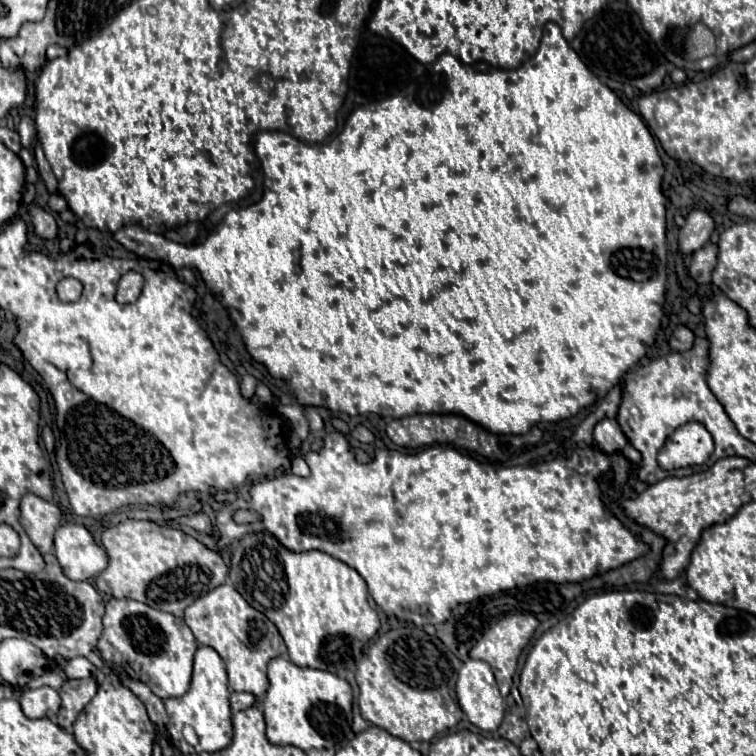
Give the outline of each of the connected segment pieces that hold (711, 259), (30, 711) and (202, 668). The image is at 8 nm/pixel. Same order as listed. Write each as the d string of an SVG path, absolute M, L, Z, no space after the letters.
M707 243L691 257L689 275L697 285L707 285L711 283L711 271L715 265L717 265L717 245Z
M43 685L39 689L25 691L19 697L19 703L21 703L21 709L25 711L25 717L29 719L41 719L41 717L53 719L53 715L57 715L59 711L61 697L53 687Z
M199 647L195 653L193 663L193 679L191 687L183 697L173 697L165 701L165 709L169 715L167 731L173 745L181 751L183 743L183 725L191 725L199 737L199 745L195 747L197 753L217 753L225 749L233 739L231 727L231 709L229 709L229 687L227 687L227 673L221 657L211 647Z

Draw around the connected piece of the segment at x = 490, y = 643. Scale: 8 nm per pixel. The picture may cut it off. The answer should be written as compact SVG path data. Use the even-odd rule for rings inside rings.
M509 613L507 617L503 617L501 621L493 623L485 629L481 639L477 641L469 653L471 658L487 661L491 665L503 697L507 697L510 693L513 683L512 679L515 674L515 669L517 669L517 659L519 659L521 651L525 649L525 645L529 643L531 635L535 633L537 625L539 625L539 621L531 613Z

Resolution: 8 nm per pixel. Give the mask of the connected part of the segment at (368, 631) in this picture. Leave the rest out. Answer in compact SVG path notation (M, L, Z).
M265 531L251 533L235 545L231 555L229 577L235 589L241 593L241 597L251 607L267 615L269 621L275 623L289 649L289 657L297 667L323 669L335 675L355 671L357 663L361 661L363 647L379 631L379 615L367 601L367 585L361 579L361 575L327 553L321 551L293 553L287 551L275 537L271 537Z

